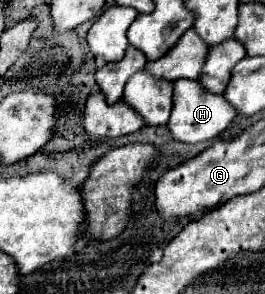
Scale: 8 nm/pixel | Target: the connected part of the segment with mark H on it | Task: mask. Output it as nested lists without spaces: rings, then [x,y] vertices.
[[[180,80],[180,82],[174,82],[172,114],[166,128],[174,140],[184,144],[198,144],[198,142],[216,138],[222,130],[226,130],[226,126],[232,122],[234,116],[236,112],[232,110],[232,106],[228,106],[228,102],[224,102],[224,96],[208,94],[198,84],[198,80]]]

